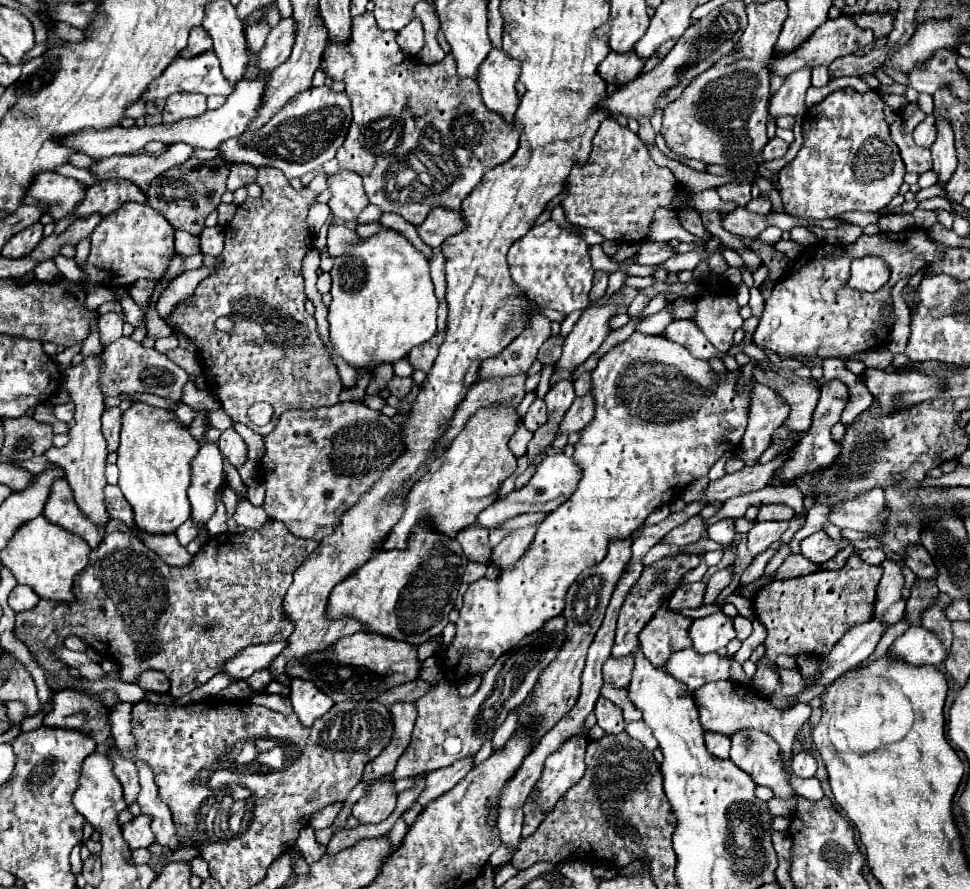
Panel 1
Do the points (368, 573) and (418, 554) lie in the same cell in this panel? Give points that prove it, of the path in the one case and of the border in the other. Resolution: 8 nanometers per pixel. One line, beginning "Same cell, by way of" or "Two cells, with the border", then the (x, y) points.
Same cell, by way of (389, 562)

